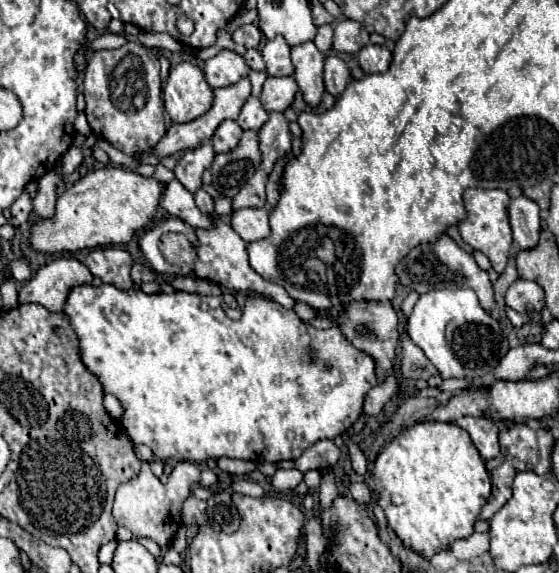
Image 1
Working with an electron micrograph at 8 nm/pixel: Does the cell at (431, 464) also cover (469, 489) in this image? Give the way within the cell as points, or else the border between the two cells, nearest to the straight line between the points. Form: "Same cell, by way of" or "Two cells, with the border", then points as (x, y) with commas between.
Same cell, by way of (448, 475)

